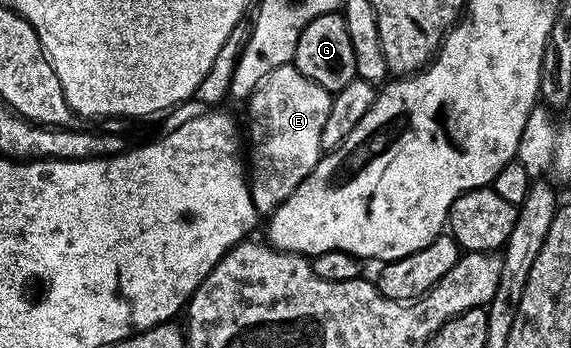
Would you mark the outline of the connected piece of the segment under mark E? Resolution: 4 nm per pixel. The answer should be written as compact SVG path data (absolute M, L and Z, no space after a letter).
M295 63L283 64L278 66L278 70L270 70L270 74L266 74L262 78L262 82L257 88L251 89L248 100L248 136L246 132L246 140L252 143L252 153L246 156L246 164L250 171L247 173L248 188L252 192L252 201L256 207L257 213L271 214L275 208L282 206L282 202L286 202L286 198L290 198L290 194L294 194L294 190L299 184L305 180L310 174L310 170L314 170L314 166L319 162L322 155L322 126L326 126L326 114L330 114L330 106L332 105L333 93L327 92L322 86L318 86L318 82L310 82L310 78L306 78L306 74L298 71Z

